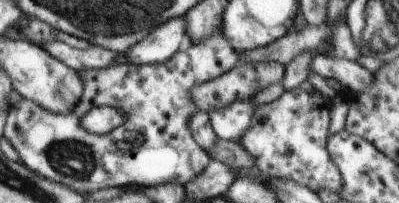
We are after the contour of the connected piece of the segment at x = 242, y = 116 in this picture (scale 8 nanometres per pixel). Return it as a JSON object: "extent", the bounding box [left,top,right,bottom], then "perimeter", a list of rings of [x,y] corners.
{"extent":[208,97,256,142],"perimeter":[[[254,97],[250,101],[240,101],[237,99],[230,106],[223,109],[214,108],[214,110],[208,113],[212,128],[217,134],[218,139],[239,142],[242,133],[251,125],[252,115],[256,110],[252,105],[253,100]]]}

